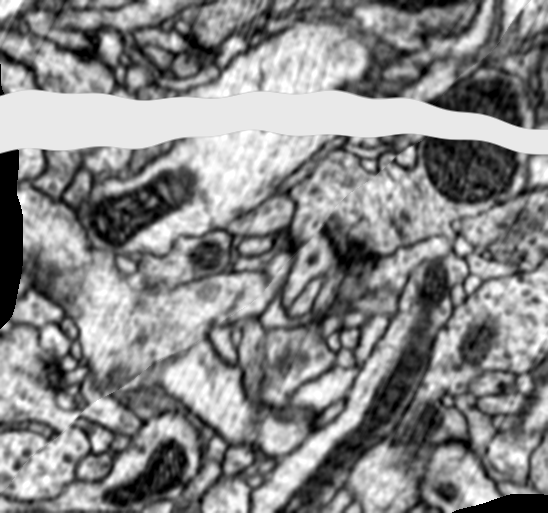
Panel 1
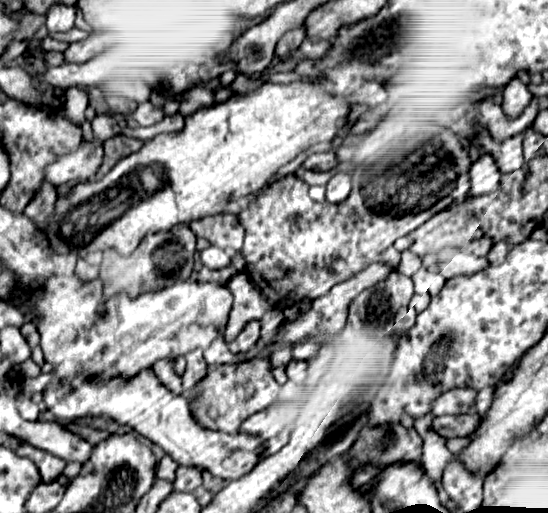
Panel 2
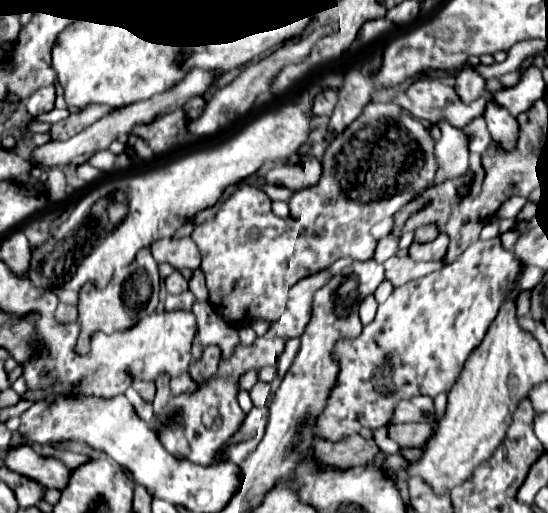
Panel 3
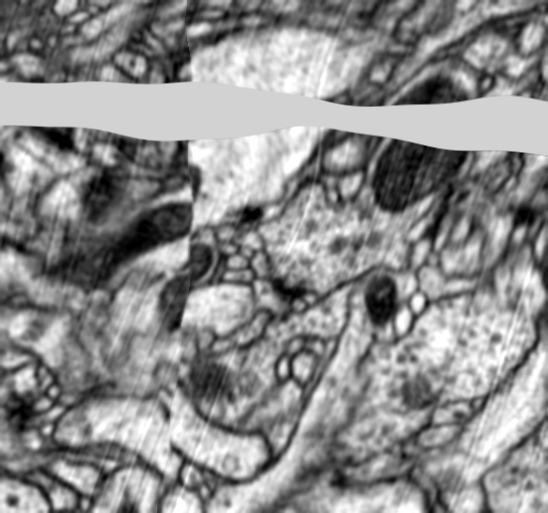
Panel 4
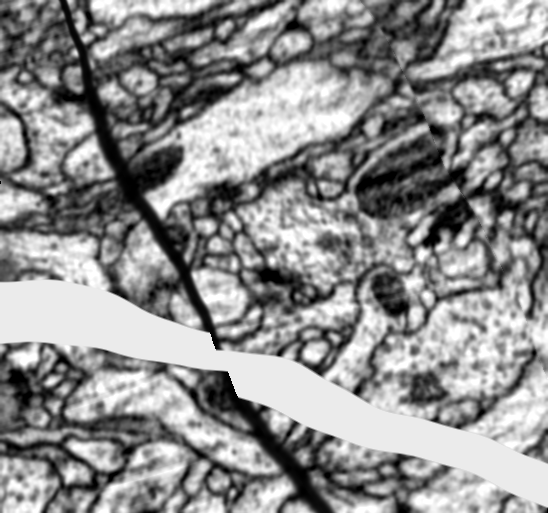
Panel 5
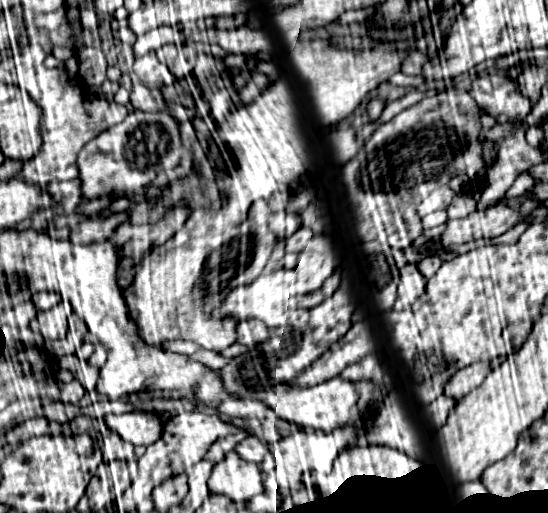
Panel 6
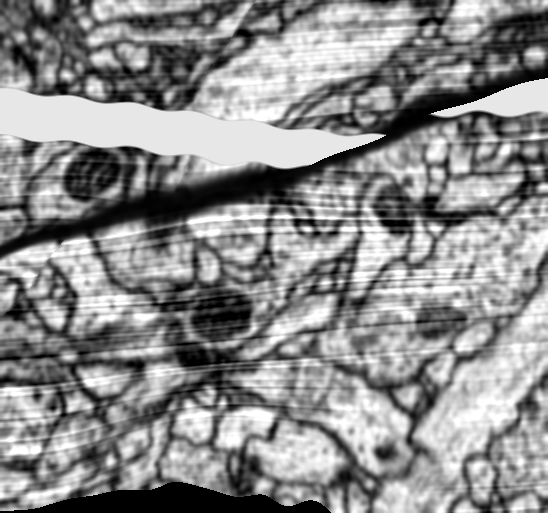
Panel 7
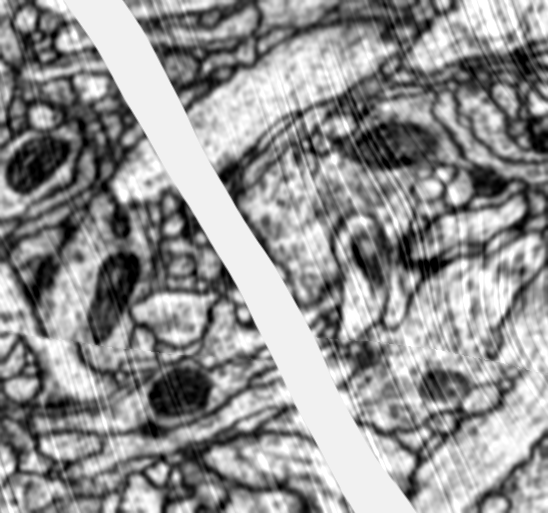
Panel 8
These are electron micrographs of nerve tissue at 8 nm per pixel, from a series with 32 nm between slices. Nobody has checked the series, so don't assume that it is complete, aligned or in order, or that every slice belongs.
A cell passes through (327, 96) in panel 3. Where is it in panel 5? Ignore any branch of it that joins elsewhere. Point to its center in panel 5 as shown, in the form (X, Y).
(372, 125)

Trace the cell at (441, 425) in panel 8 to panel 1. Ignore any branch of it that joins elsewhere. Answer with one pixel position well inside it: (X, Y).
(509, 403)

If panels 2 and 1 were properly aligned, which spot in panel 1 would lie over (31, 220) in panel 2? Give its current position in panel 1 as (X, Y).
(68, 206)

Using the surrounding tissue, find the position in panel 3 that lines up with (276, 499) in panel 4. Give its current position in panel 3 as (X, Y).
(258, 489)

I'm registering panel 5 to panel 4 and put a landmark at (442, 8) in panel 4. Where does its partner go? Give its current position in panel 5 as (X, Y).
(435, 41)

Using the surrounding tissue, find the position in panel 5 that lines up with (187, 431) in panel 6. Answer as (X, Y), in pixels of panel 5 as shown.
(158, 461)

